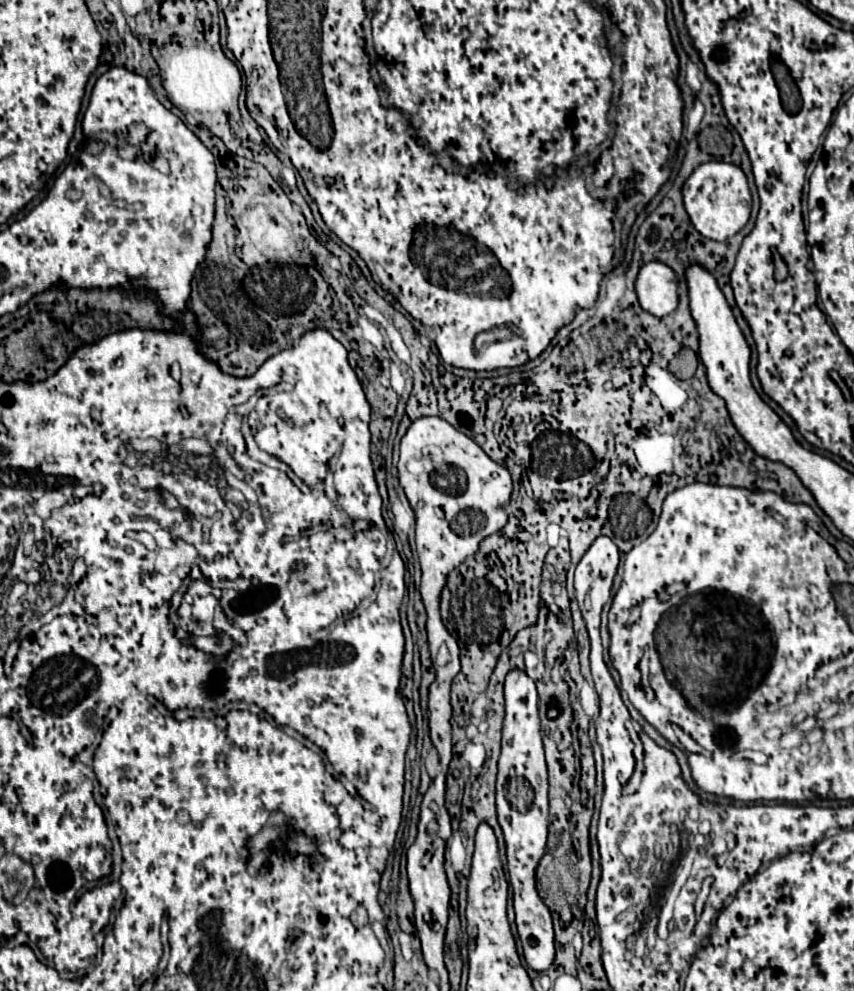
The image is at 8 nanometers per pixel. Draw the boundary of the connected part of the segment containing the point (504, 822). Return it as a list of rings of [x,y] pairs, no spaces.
[[[519,668],[509,670],[505,678],[505,720],[497,776],[497,822],[503,830],[507,848],[507,870],[513,888],[513,910],[523,956],[527,966],[537,972],[547,970],[555,958],[551,912],[535,888],[535,868],[547,844],[547,764],[543,733],[537,712],[537,690],[533,680]]]

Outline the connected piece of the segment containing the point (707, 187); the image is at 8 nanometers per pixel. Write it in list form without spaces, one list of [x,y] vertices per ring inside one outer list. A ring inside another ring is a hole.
[[[705,162],[693,170],[683,186],[685,210],[697,228],[709,240],[727,240],[737,234],[749,220],[751,212],[751,192],[743,170],[727,162]]]

